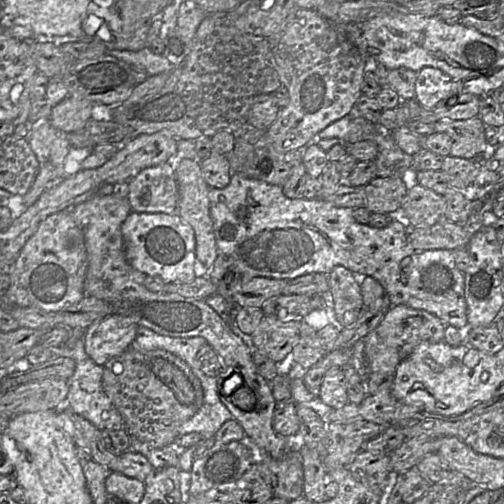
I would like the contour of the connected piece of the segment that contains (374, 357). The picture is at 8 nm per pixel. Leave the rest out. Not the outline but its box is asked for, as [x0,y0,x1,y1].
[363,305,446,376]

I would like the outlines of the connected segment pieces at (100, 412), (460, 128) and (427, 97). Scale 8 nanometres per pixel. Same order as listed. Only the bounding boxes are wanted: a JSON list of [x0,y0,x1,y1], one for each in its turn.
[[64,337,124,429],[433,116,490,159],[415,67,451,108]]

